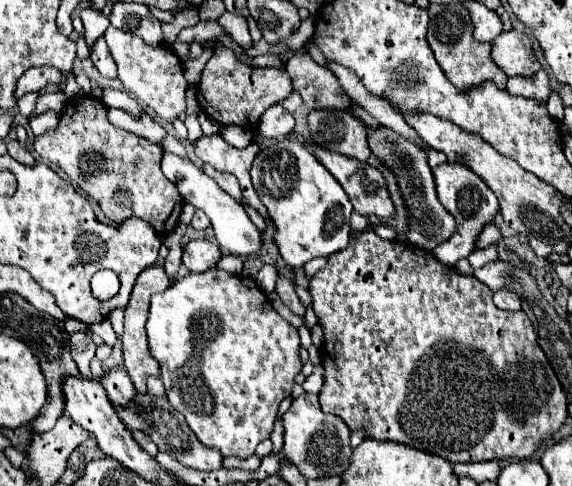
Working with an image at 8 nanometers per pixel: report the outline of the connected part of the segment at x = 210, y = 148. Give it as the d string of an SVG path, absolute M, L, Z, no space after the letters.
M207 135L207 137L201 137L195 145L195 155L215 167L217 171L227 171L227 173L233 173L237 179L239 179L239 185L243 189L243 197L249 205L253 205L263 217L267 217L265 213L265 207L261 205L253 185L251 185L251 177L249 177L249 169L251 169L251 163L255 159L259 151L259 145L251 143L249 147L245 149L237 149L233 145L229 145L221 135Z

